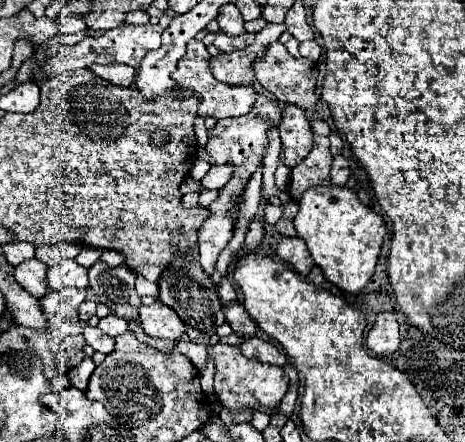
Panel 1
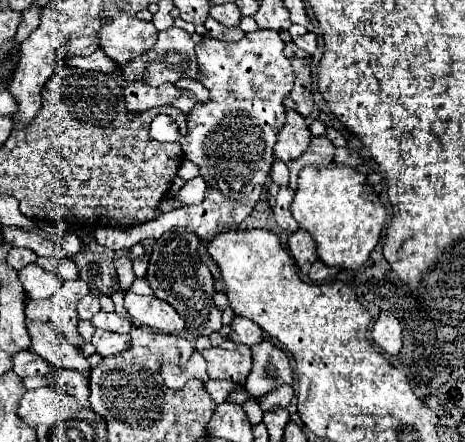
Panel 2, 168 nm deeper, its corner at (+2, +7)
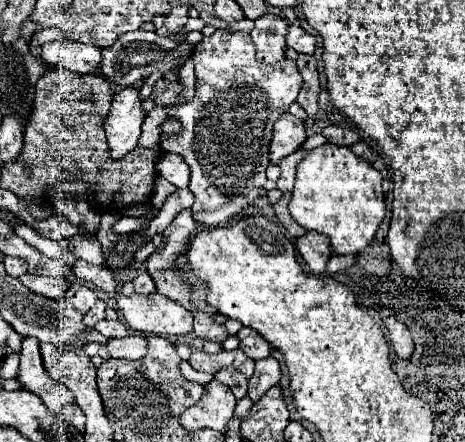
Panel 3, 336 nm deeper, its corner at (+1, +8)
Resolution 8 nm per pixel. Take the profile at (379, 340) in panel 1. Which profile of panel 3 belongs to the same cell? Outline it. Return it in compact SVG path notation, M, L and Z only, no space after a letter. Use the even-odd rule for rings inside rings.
M392 316L386 320L386 328L388 328L390 344L392 344L394 352L396 352L396 356L402 358L402 360L408 360L412 356L412 352L414 352L414 342L412 342L410 330Z

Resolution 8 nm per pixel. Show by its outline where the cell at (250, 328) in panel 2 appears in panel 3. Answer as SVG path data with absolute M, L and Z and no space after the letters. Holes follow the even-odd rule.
M242 328L238 332L238 338L240 338L240 350L252 360L264 360L270 356L270 344L264 338L260 338L260 334L254 332L252 328Z

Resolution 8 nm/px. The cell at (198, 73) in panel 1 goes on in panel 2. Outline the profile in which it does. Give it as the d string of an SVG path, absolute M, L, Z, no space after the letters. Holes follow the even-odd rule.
M171 27L167 31L159 31L159 39L155 43L155 49L151 53L145 53L143 57L127 63L123 69L123 77L127 81L145 79L149 85L161 85L161 83L175 83L179 79L195 79L199 75L199 65L195 59L195 43L191 41L191 35L179 27Z

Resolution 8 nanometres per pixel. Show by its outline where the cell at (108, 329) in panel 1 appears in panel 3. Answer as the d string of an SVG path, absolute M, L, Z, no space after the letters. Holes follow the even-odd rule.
M102 320L94 326L96 332L100 332L104 338L126 338L130 336L130 328L124 326L120 320Z

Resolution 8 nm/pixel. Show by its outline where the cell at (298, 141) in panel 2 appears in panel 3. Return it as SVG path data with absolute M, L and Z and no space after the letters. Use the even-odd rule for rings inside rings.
M286 112L274 124L272 144L270 144L270 162L278 164L282 158L296 152L304 144L304 140L306 140L304 122Z

